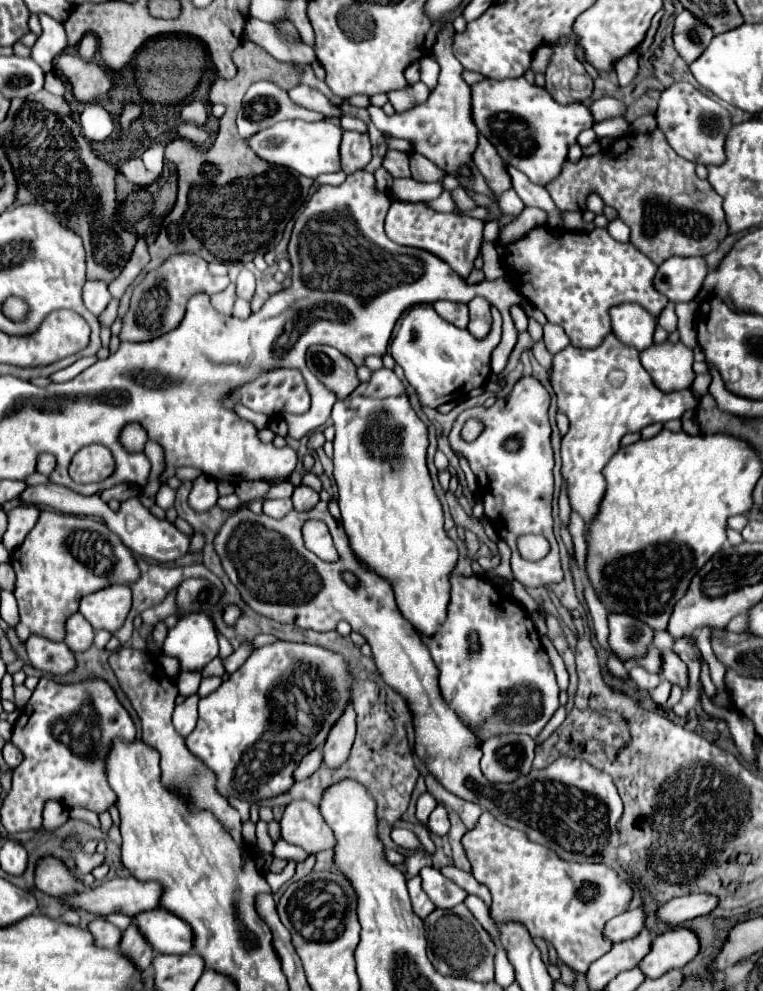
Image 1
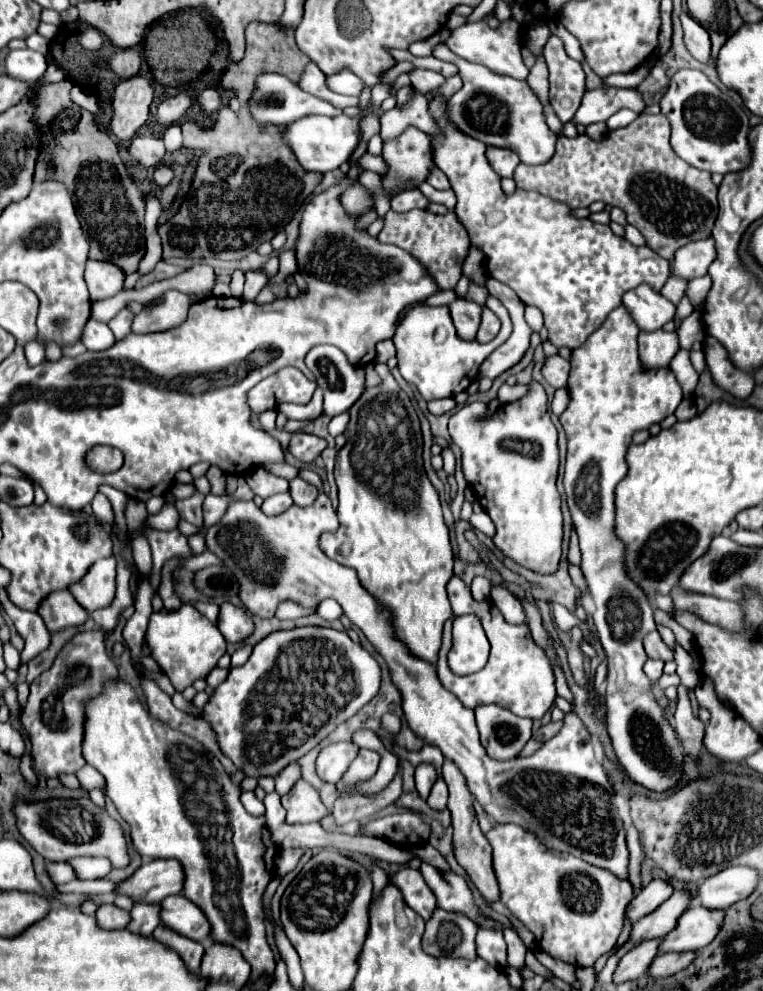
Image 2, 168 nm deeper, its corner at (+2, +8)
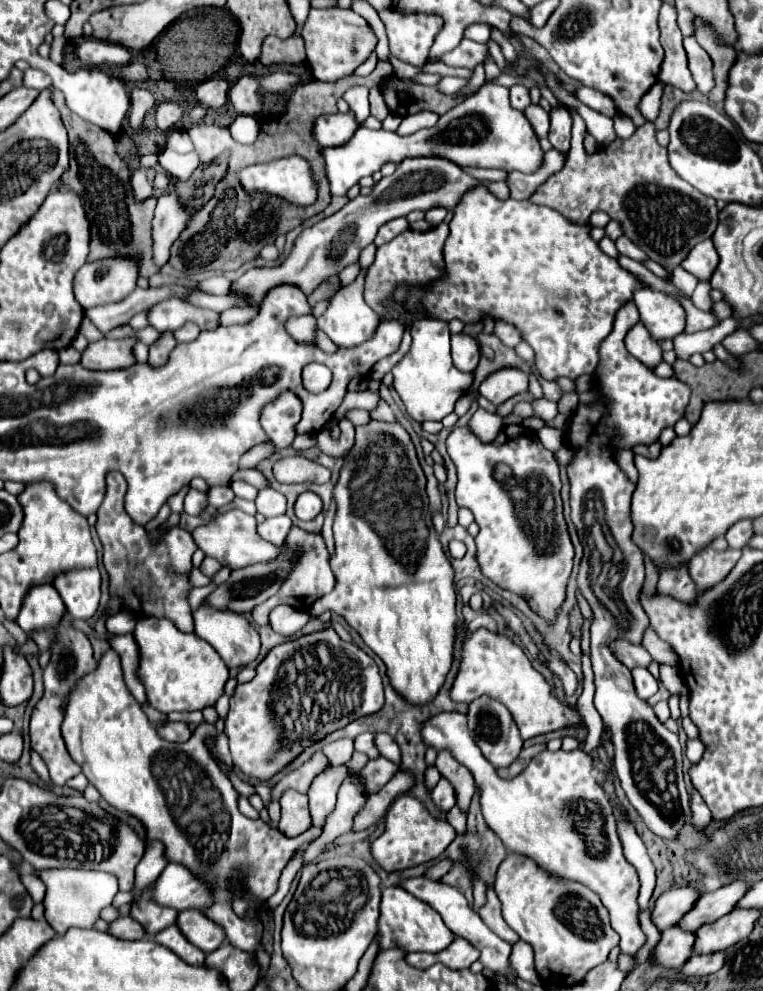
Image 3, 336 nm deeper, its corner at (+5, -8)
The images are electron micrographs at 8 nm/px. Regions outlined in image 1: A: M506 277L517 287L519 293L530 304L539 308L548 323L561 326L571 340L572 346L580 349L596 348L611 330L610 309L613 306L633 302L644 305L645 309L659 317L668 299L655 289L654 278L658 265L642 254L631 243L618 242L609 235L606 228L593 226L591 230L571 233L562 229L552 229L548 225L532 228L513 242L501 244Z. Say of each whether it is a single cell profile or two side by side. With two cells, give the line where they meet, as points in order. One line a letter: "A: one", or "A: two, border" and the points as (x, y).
A: one

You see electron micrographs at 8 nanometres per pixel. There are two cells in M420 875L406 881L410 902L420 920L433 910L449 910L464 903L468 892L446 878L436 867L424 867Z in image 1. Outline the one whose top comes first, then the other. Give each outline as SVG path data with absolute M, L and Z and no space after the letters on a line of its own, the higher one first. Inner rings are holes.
M424 867L420 872L423 891L435 904L436 909L449 910L466 900L468 892L446 878L440 869Z
M420 875L406 881L410 902L413 910L420 920L425 920L433 910L436 910L435 904L429 899L427 893L422 888L422 878Z

